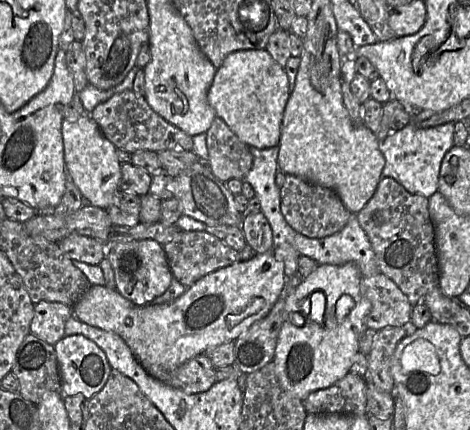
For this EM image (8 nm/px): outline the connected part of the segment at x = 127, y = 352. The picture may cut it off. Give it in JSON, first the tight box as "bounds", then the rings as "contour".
{"bounds":[65,315,148,390],"contour":[[[72,315],[65,325],[65,336],[72,335],[83,335],[95,342],[106,354],[112,369],[133,380],[140,390],[147,385],[148,382],[135,371],[141,364],[118,334],[88,325]]]}

